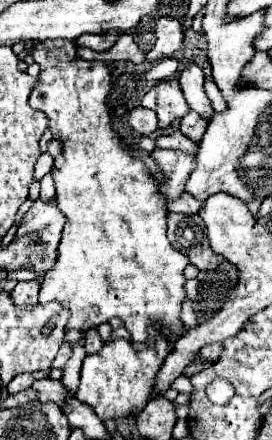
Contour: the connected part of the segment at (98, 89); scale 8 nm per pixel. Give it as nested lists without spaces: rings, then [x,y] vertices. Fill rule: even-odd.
[[[52,40],[52,42],[32,42],[32,58],[36,64],[40,64],[40,74],[38,74],[38,82],[30,94],[30,106],[32,108],[40,108],[46,116],[48,116],[48,128],[52,130],[54,138],[62,142],[62,154],[54,160],[54,168],[52,168],[52,176],[54,176],[54,184],[56,184],[56,196],[58,196],[58,206],[66,216],[66,226],[62,232],[62,242],[58,246],[58,258],[56,258],[56,266],[42,278],[40,282],[40,304],[48,304],[52,300],[60,302],[64,308],[70,310],[70,320],[66,324],[66,330],[90,330],[90,328],[98,328],[102,322],[108,322],[112,318],[120,318],[124,322],[124,326],[128,328],[132,340],[140,340],[144,342],[148,336],[150,328],[158,328],[164,334],[172,334],[174,338],[180,338],[186,328],[180,320],[180,308],[182,302],[188,298],[186,296],[186,276],[184,276],[184,268],[188,266],[188,256],[180,254],[172,248],[172,244],[166,238],[166,200],[160,194],[160,186],[154,178],[150,178],[148,168],[132,158],[128,154],[128,150],[122,148],[120,136],[114,132],[112,124],[110,124],[110,112],[108,112],[108,94],[112,90],[112,76],[110,70],[104,62],[86,62],[82,58],[76,56],[76,44],[70,40]]]

